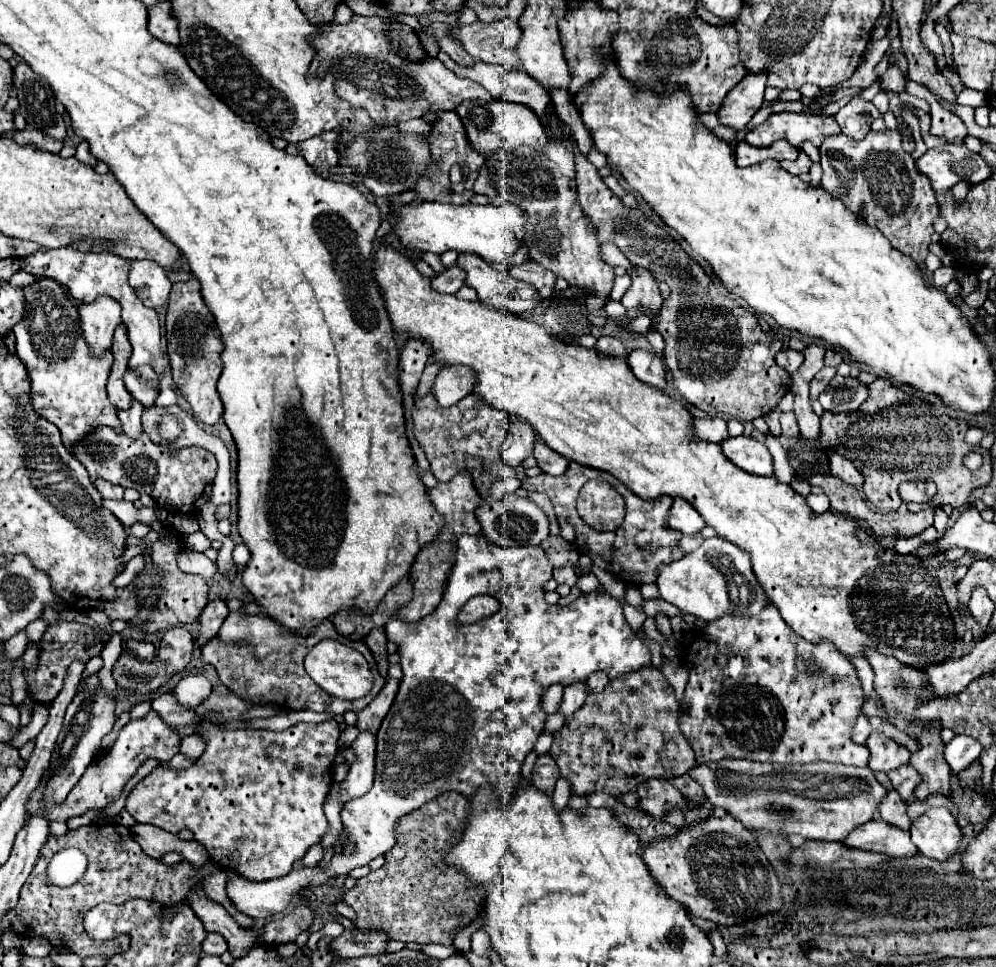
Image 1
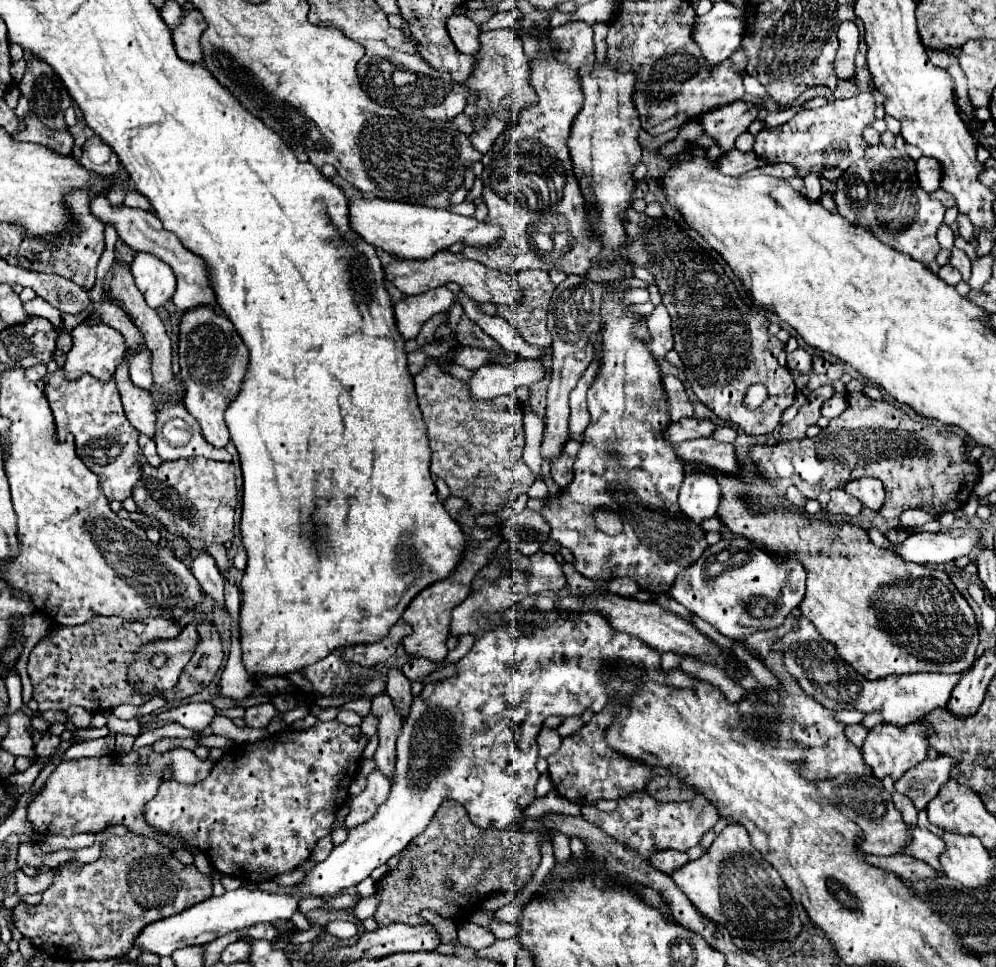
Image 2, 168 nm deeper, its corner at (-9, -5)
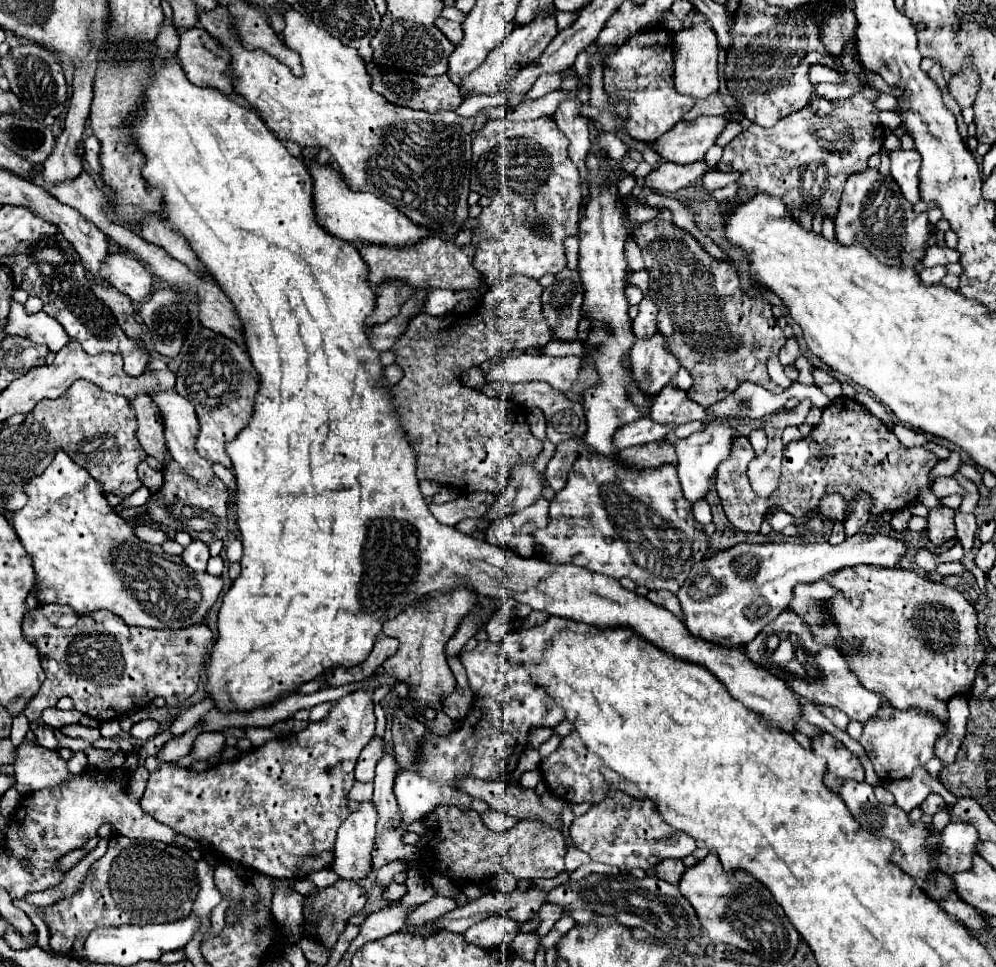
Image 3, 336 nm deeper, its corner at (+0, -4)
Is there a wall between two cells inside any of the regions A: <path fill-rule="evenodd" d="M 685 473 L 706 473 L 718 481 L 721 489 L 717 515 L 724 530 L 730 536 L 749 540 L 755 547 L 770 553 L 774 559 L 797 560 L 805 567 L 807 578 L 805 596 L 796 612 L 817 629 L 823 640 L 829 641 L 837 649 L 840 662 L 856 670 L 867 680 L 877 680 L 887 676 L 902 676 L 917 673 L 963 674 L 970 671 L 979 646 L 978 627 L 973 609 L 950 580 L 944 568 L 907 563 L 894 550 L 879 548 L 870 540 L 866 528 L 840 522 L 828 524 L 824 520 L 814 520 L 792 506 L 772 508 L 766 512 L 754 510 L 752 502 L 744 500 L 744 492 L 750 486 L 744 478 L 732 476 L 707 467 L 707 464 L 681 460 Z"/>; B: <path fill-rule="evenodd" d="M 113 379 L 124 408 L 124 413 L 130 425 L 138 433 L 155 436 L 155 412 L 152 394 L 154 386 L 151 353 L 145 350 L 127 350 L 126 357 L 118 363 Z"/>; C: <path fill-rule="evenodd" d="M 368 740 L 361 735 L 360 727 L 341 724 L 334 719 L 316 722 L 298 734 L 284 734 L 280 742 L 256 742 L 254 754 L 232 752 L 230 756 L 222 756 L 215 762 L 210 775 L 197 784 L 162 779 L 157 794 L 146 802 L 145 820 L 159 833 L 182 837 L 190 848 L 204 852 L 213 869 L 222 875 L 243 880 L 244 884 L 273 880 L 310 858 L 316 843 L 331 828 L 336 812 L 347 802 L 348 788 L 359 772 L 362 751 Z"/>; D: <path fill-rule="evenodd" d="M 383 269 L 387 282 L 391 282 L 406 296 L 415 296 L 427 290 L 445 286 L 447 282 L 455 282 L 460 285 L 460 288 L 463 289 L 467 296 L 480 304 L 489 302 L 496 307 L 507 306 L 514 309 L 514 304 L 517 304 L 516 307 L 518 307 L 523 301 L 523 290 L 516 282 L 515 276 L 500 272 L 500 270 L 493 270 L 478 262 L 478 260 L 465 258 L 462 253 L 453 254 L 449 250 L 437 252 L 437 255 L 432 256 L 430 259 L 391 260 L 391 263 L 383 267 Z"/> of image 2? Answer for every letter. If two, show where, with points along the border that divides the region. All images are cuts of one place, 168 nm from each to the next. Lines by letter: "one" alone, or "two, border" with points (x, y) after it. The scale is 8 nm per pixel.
A: one
B: two, border (126, 356), (128, 357), (129, 379), (141, 389), (150, 391)
C: one
D: one

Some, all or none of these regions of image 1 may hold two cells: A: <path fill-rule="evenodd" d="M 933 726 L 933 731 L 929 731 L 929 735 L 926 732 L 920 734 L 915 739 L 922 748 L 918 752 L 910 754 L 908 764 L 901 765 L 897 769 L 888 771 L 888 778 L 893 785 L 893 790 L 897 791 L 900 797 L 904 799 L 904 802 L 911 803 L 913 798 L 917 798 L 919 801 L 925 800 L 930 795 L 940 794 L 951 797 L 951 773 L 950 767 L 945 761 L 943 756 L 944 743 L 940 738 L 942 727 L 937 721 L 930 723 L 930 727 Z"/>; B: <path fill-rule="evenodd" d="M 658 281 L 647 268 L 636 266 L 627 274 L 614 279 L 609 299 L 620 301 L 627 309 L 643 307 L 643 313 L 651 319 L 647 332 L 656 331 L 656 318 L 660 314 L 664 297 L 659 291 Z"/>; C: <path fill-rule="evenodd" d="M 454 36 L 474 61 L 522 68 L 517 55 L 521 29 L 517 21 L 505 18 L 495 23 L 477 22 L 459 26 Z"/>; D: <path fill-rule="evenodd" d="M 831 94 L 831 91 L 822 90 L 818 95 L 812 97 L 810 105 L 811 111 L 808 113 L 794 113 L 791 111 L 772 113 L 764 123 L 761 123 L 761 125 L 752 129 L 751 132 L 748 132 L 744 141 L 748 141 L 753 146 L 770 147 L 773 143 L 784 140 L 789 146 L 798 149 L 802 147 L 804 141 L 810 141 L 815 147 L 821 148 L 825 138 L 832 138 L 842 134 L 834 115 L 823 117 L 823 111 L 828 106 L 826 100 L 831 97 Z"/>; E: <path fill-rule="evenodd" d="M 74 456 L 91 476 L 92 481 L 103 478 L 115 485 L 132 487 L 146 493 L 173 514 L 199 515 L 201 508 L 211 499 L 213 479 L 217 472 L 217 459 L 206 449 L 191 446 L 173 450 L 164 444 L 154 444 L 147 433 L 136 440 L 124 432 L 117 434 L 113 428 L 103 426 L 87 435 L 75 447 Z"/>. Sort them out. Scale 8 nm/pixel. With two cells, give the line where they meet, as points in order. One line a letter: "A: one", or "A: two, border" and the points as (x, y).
A: two, border (908, 764), (921, 777), (920, 783), (913, 791), (914, 797)
B: two, border (627, 274), (630, 276), (631, 284), (622, 295), (621, 301)
C: one
D: one
E: one

